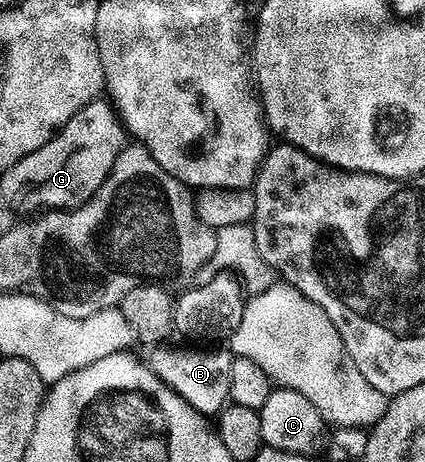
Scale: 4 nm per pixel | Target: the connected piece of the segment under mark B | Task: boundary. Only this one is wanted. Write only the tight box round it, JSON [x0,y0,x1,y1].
[149,343,236,415]

